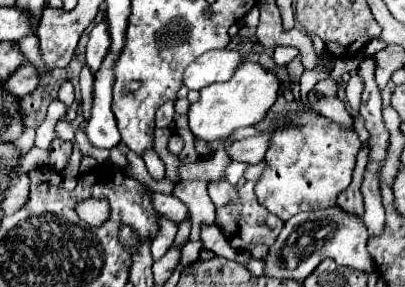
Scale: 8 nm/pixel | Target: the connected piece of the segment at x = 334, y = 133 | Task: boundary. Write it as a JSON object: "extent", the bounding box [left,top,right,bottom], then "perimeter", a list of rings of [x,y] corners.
{"extent":[255,111,361,221],"perimeter":[[[299,111],[289,115],[285,127],[279,129],[271,141],[265,155],[267,169],[257,181],[255,193],[261,205],[271,213],[287,221],[299,211],[325,209],[337,203],[337,195],[349,187],[355,157],[361,147],[357,133],[345,133],[335,121],[325,119],[311,111]]]}

